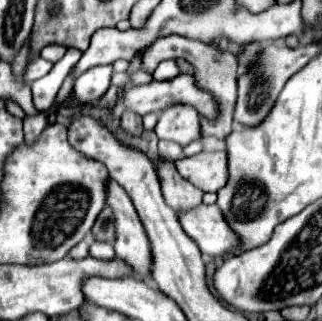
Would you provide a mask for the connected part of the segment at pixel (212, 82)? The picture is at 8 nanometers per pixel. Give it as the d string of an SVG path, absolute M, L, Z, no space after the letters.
M166 35L166 37L156 39L156 43L152 43L152 47L148 47L148 51L144 51L144 59L142 59L144 71L152 75L160 61L174 59L174 57L184 57L196 67L194 75L196 75L198 85L204 91L212 93L214 99L220 105L220 117L216 121L202 119L202 137L216 135L216 137L224 139L232 131L232 111L234 111L234 103L236 103L236 67L238 67L236 55L232 55L230 51L220 51L216 45L206 45L202 41L192 41L192 39L186 39L186 37Z

